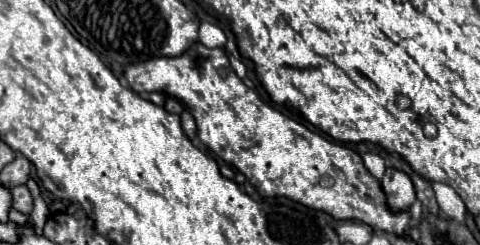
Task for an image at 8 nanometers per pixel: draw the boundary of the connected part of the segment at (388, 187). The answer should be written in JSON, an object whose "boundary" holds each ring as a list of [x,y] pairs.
{"boundary":[[[387,169],[385,177],[381,181],[381,187],[387,195],[387,205],[393,213],[409,211],[409,207],[415,203],[415,189],[411,179],[397,169]]]}

